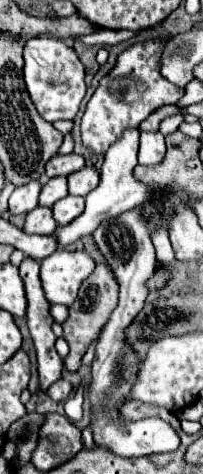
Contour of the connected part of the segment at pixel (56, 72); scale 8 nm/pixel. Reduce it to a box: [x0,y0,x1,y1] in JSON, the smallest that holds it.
[23,36,87,122]

